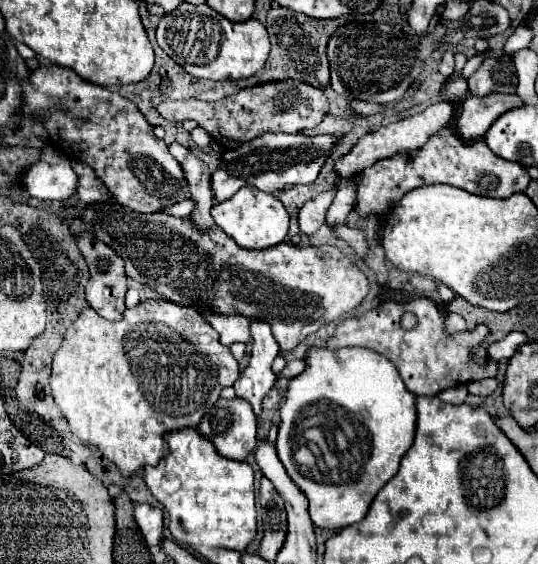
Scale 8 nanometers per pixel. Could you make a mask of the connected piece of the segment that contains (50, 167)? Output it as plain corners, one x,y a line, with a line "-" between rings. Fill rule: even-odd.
54,147
42,149
42,159
36,163
36,167
30,167
30,171
24,175
24,185
30,197
42,199
42,201
66,201
78,191
78,175
70,167
70,161
58,153

